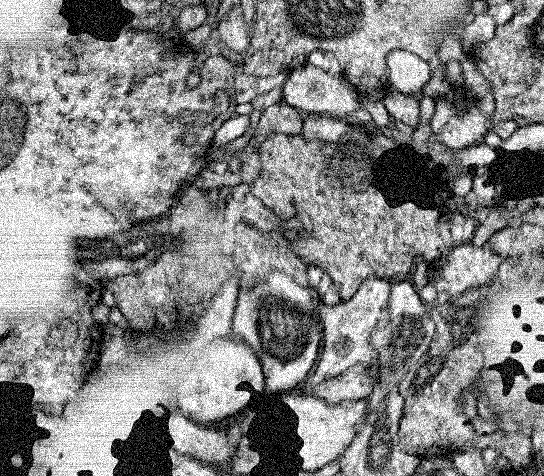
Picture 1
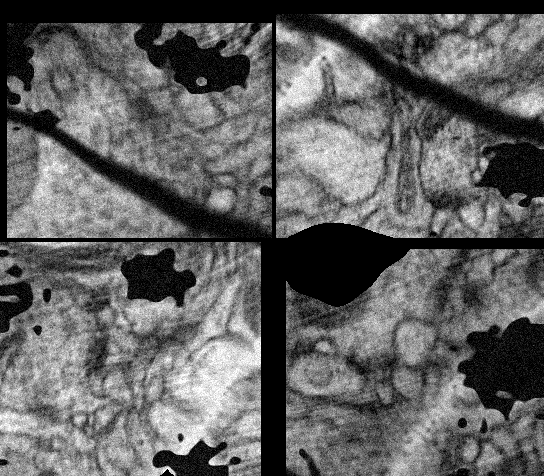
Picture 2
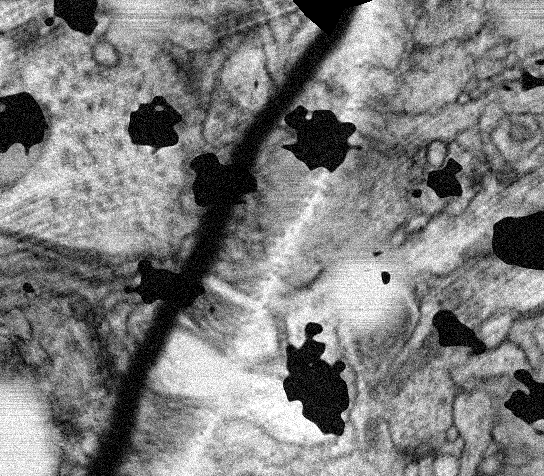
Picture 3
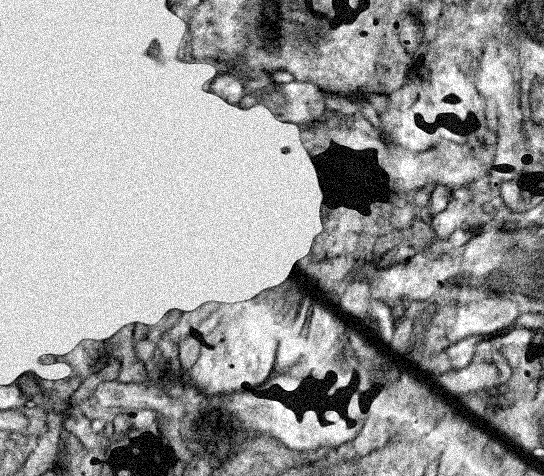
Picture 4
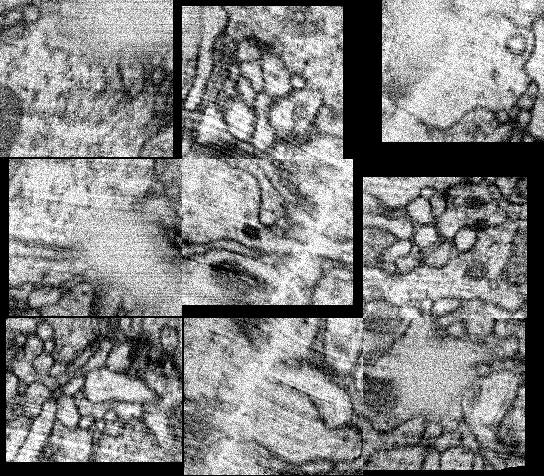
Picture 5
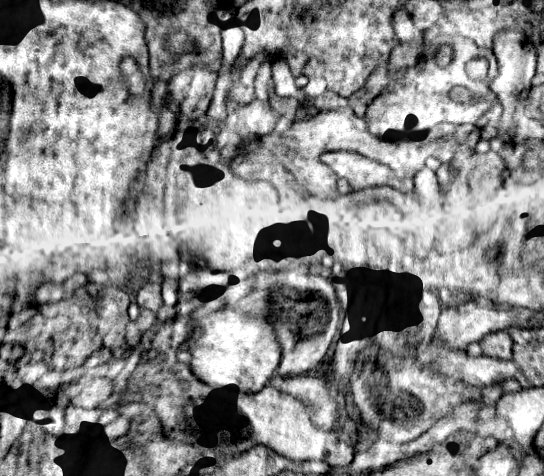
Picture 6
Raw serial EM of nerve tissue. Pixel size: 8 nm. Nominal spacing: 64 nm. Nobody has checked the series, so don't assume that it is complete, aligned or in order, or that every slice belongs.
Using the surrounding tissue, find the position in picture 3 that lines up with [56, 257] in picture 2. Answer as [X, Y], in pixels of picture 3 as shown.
[61, 257]

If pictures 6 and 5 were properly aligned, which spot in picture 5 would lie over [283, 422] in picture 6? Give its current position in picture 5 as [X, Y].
[278, 421]

